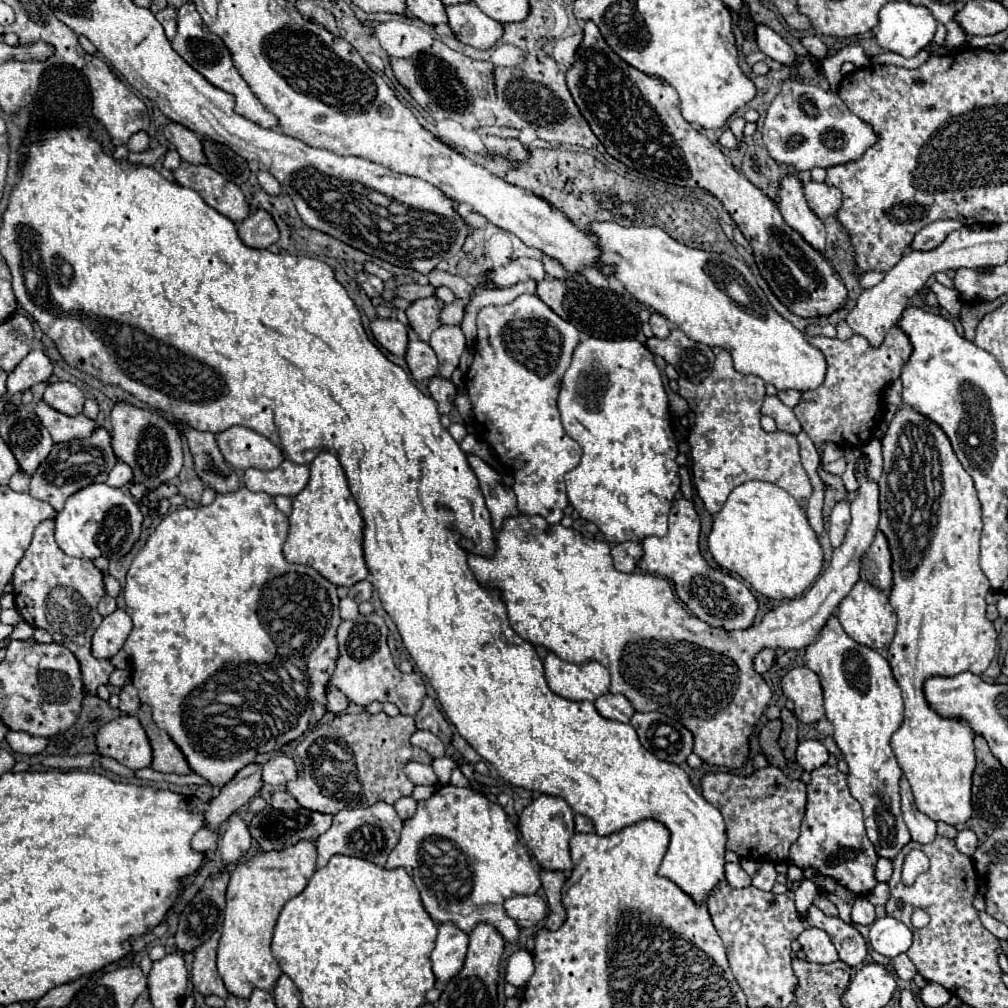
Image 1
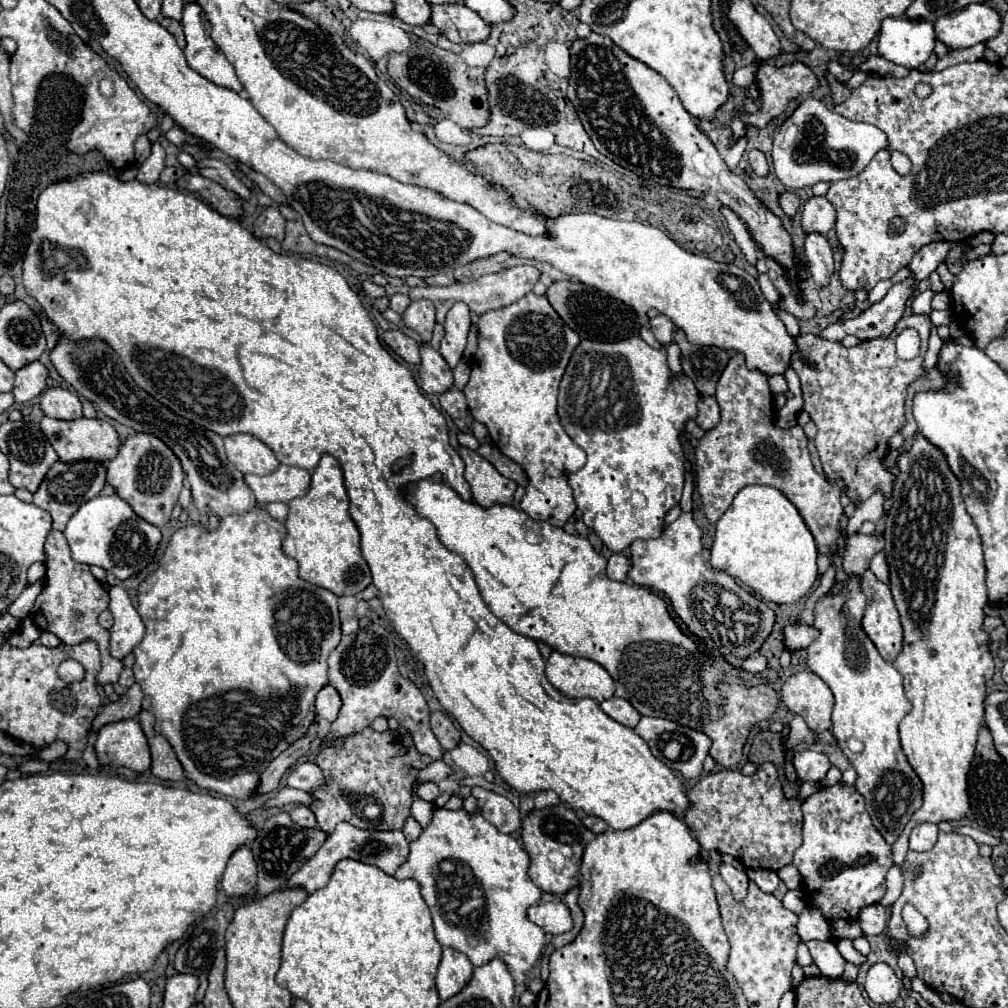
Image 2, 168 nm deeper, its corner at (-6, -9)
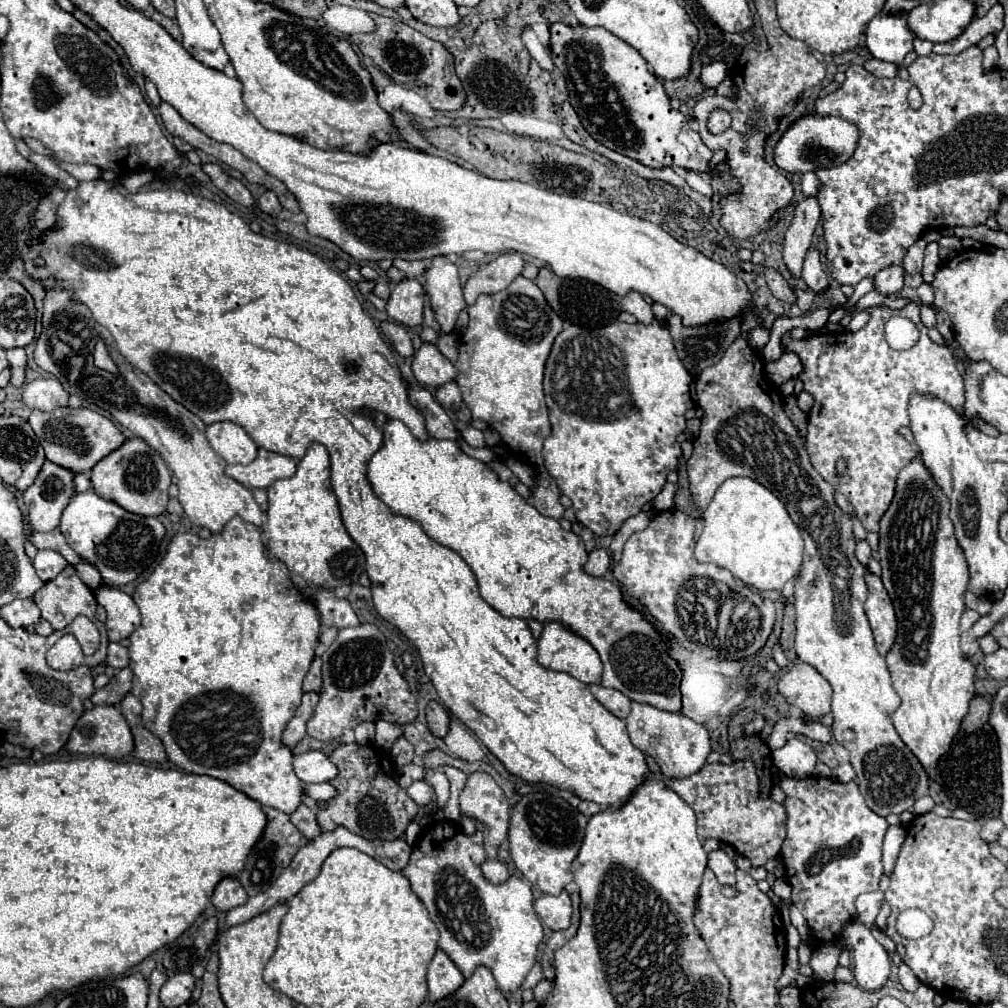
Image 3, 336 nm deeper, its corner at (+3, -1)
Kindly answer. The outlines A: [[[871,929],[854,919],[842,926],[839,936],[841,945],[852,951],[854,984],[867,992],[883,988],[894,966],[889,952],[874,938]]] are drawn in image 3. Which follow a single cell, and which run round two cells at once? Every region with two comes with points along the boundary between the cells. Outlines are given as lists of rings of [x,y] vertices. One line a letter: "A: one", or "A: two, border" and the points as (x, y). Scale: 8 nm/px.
A: one

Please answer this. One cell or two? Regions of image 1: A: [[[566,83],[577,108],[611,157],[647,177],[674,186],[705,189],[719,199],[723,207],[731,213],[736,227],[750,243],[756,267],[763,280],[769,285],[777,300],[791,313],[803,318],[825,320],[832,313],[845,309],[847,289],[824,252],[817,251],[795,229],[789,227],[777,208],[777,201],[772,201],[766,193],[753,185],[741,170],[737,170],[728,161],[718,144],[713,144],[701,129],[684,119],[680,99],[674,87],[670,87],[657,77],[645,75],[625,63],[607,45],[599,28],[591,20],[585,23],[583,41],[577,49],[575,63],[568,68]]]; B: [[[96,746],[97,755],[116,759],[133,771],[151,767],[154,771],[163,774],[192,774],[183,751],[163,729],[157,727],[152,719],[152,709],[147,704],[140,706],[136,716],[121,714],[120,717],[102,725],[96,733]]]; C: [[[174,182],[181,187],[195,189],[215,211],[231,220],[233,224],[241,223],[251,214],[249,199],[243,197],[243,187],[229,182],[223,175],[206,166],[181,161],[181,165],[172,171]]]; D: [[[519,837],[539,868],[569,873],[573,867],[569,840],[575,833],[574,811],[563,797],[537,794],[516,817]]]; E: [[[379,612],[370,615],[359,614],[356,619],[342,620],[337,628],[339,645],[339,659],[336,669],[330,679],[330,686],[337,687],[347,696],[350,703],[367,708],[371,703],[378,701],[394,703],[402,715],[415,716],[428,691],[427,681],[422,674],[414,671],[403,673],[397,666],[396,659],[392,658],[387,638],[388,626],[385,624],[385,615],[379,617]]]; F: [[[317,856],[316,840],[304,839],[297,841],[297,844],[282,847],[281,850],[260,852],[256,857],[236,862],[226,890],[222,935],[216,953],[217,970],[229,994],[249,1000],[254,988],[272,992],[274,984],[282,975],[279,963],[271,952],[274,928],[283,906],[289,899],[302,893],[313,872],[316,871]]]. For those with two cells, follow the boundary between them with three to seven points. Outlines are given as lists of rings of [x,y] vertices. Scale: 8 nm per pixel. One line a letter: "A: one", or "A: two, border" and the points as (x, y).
A: one
B: two, border (135, 716), (146, 733), (152, 750), (150, 766)
C: one
D: one
E: one
F: one

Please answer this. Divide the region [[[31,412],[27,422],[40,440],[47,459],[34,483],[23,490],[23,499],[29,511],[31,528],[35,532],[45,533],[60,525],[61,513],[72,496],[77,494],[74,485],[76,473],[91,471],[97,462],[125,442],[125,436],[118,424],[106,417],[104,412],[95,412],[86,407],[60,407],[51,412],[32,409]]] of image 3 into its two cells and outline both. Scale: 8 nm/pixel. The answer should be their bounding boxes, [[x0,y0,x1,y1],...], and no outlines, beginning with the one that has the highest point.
[[27,407,125,473],[23,459,76,532]]

